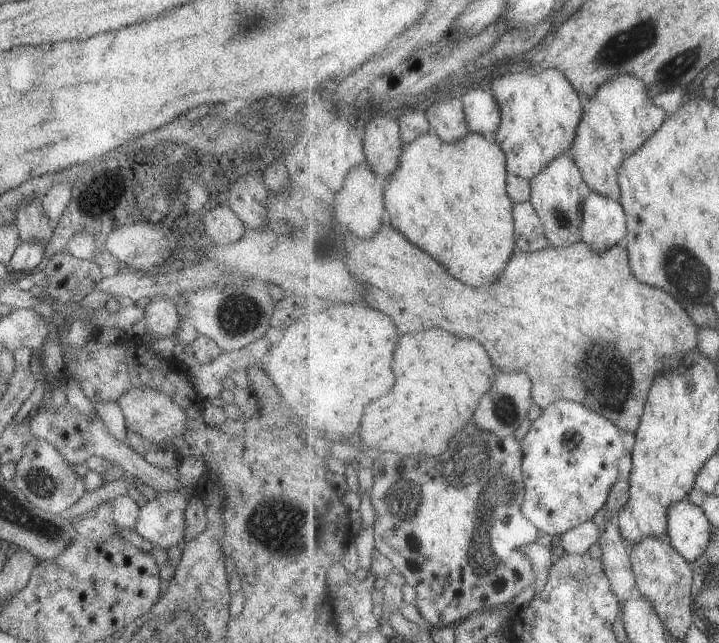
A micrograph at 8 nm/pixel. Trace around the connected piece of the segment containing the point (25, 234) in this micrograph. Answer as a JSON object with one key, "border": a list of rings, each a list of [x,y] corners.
{"border":[[[41,198],[33,199],[18,208],[16,220],[13,222],[20,242],[37,242],[47,244],[53,234],[53,226],[49,224],[46,214],[40,205]]]}

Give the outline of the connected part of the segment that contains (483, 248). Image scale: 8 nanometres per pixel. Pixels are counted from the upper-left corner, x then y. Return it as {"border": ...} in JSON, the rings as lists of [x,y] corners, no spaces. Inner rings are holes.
{"border":[[[434,131],[429,132],[429,134],[420,136],[412,143],[404,146],[399,168],[389,179],[385,191],[388,220],[414,245],[421,247],[429,254],[433,254],[433,258],[437,258],[439,262],[443,262],[443,266],[449,270],[449,274],[453,274],[453,278],[457,278],[457,280],[461,280],[461,282],[465,282],[469,286],[489,286],[489,284],[499,280],[499,276],[507,268],[511,257],[517,252],[518,248],[516,244],[516,222],[514,221],[513,212],[515,204],[508,191],[508,175],[505,151],[500,148],[500,144],[496,140],[489,142],[481,133],[470,132],[464,139],[453,144],[445,143]]]}

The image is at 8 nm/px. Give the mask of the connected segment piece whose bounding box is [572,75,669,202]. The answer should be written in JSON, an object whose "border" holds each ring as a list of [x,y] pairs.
{"border":[[[621,75],[613,80],[608,80],[598,88],[594,97],[588,98],[588,105],[584,108],[584,117],[577,131],[577,138],[572,148],[572,155],[577,166],[584,174],[585,190],[593,190],[596,193],[622,200],[622,190],[620,187],[620,166],[632,154],[641,148],[656,132],[664,125],[669,113],[663,108],[657,108],[648,93],[648,86],[641,79],[633,75]]]}

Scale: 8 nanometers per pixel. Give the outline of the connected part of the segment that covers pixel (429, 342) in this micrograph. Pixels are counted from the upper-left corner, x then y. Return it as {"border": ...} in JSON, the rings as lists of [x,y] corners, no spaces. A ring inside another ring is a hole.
{"border":[[[433,328],[433,330],[419,332],[419,334],[405,334],[405,336],[401,338],[399,346],[397,346],[397,354],[395,354],[393,368],[397,370],[397,376],[399,376],[399,378],[397,378],[397,386],[395,386],[395,388],[393,388],[393,390],[383,398],[383,400],[373,402],[373,404],[369,406],[369,410],[364,414],[364,421],[362,422],[359,434],[361,436],[364,449],[375,449],[380,453],[399,453],[405,457],[414,457],[415,455],[420,454],[424,454],[429,457],[436,457],[437,455],[443,454],[447,450],[452,438],[465,425],[468,425],[473,421],[474,414],[479,408],[481,397],[483,397],[484,394],[493,386],[493,382],[495,382],[495,380],[497,380],[497,376],[499,376],[499,370],[493,366],[491,356],[487,354],[487,350],[485,350],[485,346],[483,346],[481,342],[477,342],[477,340],[467,340],[467,338],[457,338],[457,336],[453,336],[453,334],[445,332],[445,330],[435,330],[435,328]]]}

